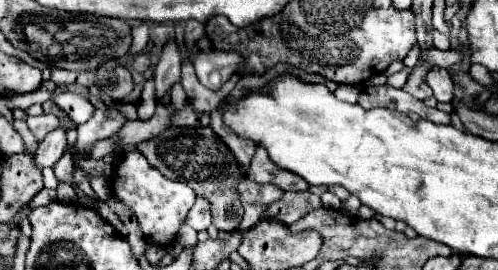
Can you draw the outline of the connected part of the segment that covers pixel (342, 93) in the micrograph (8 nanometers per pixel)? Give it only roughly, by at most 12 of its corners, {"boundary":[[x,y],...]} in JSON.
{"boundary":[[338,85],[334,95],[340,101],[356,103],[360,87]]}

